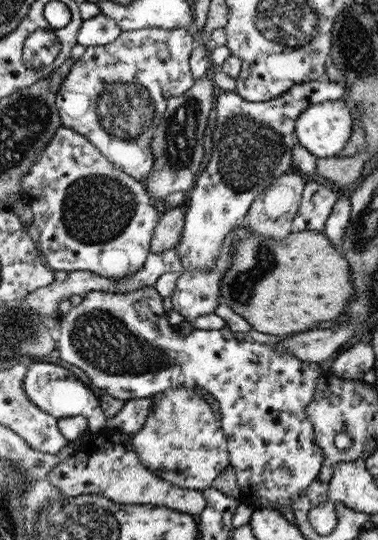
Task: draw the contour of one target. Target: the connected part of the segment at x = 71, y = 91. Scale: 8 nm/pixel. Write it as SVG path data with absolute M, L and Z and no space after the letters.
M186 28L121 31L120 36L110 44L87 46L58 89L59 115L64 126L83 133L116 168L142 182L154 171L155 154L152 153L152 138L166 114L168 98L182 96L195 83L188 66L190 52L192 36Z

